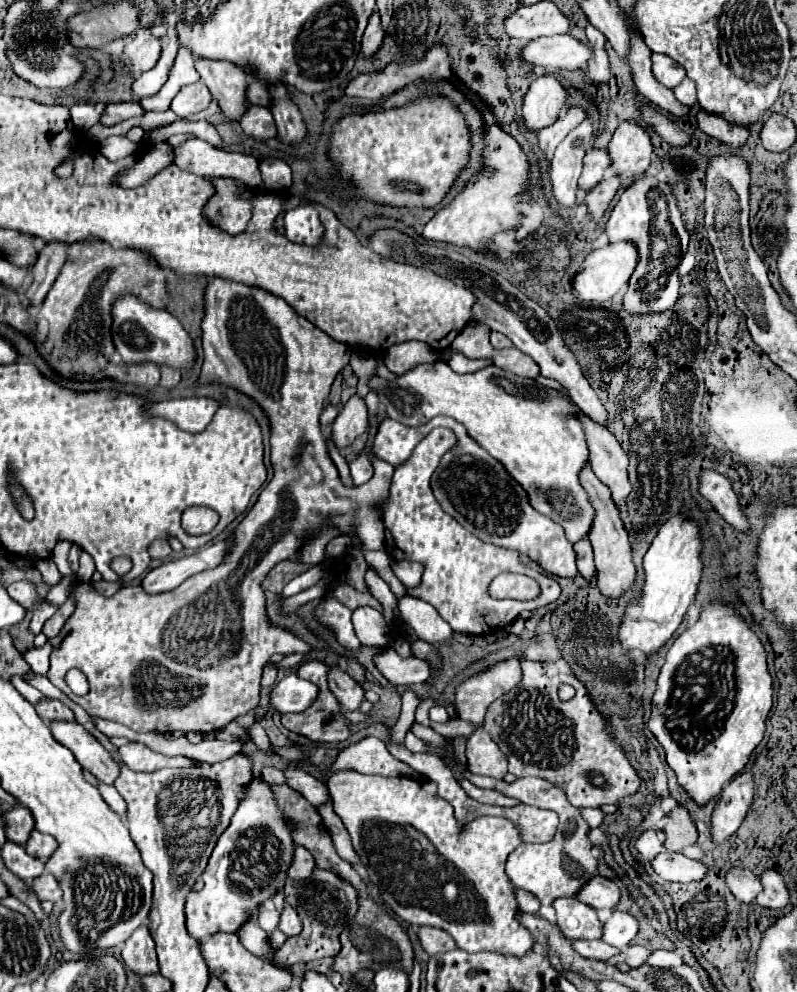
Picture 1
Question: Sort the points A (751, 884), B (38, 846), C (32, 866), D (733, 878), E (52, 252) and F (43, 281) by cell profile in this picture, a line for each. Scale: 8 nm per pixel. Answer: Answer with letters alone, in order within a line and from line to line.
A D
B
C
E F

